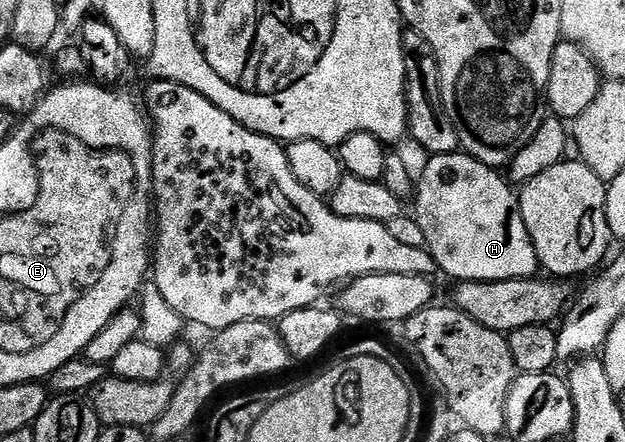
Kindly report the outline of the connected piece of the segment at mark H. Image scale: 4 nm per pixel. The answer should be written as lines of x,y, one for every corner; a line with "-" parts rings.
458,149
446,155
429,155
425,168
415,183
415,218
423,229
425,247
437,262
437,270
443,276
450,275
453,281
490,283
508,279
531,279
538,274
539,264
535,245
523,225
523,213
519,195
507,182
500,170
483,165
475,157

